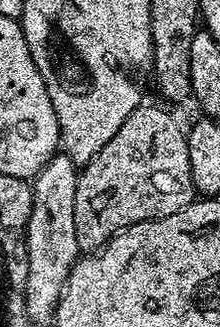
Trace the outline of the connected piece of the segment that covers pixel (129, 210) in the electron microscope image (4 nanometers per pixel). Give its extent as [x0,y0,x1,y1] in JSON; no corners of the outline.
[74,107,194,253]

